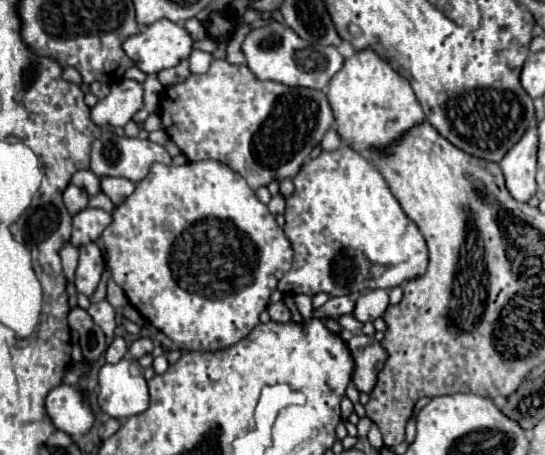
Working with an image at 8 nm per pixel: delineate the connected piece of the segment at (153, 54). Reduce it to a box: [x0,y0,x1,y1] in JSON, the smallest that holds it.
[124,20,192,72]

